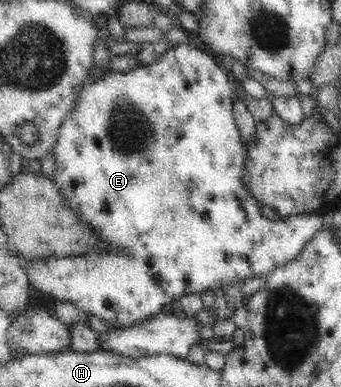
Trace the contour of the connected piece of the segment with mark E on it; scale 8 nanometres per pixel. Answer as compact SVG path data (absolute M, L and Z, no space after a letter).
M187 43L170 46L152 65L138 66L126 73L120 73L120 71L108 73L107 71L100 79L86 84L82 89L82 97L78 99L78 107L74 108L74 115L62 125L58 135L53 149L55 170L51 178L58 190L66 196L70 206L80 207L81 217L84 217L93 229L97 229L101 237L104 237L106 241L112 241L113 245L124 246L125 249L129 249L129 253L124 256L118 256L118 252L110 252L77 258L50 258L44 264L26 261L23 267L27 271L32 287L36 291L51 294L60 302L73 303L81 312L105 319L110 323L129 326L160 315L174 299L182 299L204 291L215 291L228 284L241 284L243 279L269 273L298 257L304 245L312 239L312 235L324 228L323 213L292 216L288 220L282 218L270 220L262 215L258 201L243 184L243 153L246 150L246 144L242 141L234 120L234 112L232 112L236 95L233 89L230 89L230 80L227 73L223 71L220 60L206 54L197 45Z

